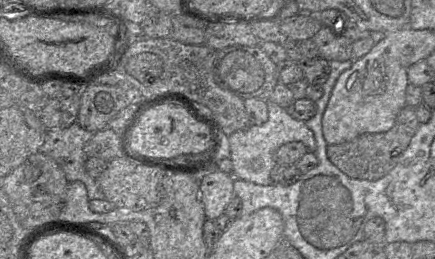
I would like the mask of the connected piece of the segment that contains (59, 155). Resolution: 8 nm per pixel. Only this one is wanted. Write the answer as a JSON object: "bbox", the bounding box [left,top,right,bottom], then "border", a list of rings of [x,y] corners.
{"bbox":[39,122,105,201],"border":[[[77,122],[67,128],[51,128],[46,130],[45,142],[39,150],[57,162],[68,182],[80,181],[84,184],[89,201],[105,199],[98,181],[85,168],[88,158],[85,145],[93,135],[93,132],[84,130]]]}

